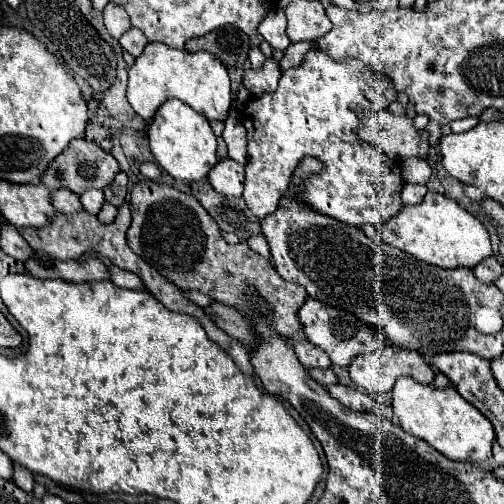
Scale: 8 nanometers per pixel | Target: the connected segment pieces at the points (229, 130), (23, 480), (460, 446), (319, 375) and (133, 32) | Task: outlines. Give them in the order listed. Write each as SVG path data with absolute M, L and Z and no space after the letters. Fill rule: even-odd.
M231 112L225 118L225 130L223 130L223 140L227 144L227 156L235 162L245 164L245 128L239 120L237 112Z
M13 462L13 482L17 484L17 486L21 486L25 492L33 492L33 484L35 484L35 480L33 480L33 472L29 472L23 464L19 464L19 462Z
M403 376L393 386L393 410L405 432L425 440L451 460L483 462L491 456L491 444L495 440L491 422L475 406L463 400L453 386L439 390L431 388L431 384L419 384L413 378Z
M313 368L313 370L309 370L309 376L315 380L315 382L319 382L321 386L329 386L329 384L337 384L337 376L335 376L335 372L331 370L331 368Z
M129 28L129 32L125 32L125 34L121 36L119 44L121 44L121 48L123 48L125 52L129 52L131 56L137 58L137 56L141 56L147 40L145 40L145 36L143 36L137 28Z

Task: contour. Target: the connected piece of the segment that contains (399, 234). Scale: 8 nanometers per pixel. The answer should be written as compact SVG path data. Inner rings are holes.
M429 190L421 204L403 206L401 212L389 218L385 224L377 228L380 238L385 244L395 246L417 260L423 260L433 266L441 268L457 268L467 266L473 268L483 258L491 256L491 242L489 232L481 224L481 220L467 210L463 210L455 200L445 194Z

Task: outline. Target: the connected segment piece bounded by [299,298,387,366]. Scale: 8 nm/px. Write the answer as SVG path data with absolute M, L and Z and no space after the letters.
M315 298L305 300L305 304L299 312L299 318L305 324L303 332L311 340L311 344L323 348L329 354L331 362L337 364L337 366L349 366L355 356L365 354L365 352L373 352L373 350L381 350L381 348L387 346L383 328L371 328L365 322L361 324L361 320L355 318L353 314L349 314L345 310L341 312L339 308L327 306L327 304L323 304L321 300L315 300Z

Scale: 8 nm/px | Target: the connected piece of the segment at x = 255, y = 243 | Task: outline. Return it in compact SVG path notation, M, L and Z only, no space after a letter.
M251 236L249 238L249 242L247 242L253 250L257 250L263 258L267 258L267 260L271 260L271 252L269 252L269 244L267 244L267 240L263 238L263 236Z

